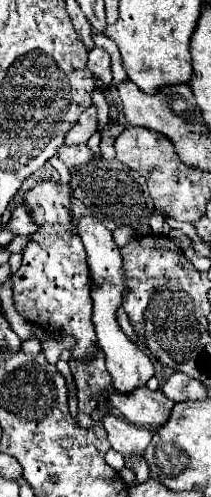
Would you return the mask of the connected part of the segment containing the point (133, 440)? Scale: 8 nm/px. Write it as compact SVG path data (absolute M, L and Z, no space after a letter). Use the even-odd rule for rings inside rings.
M107 415L101 423L107 429L111 447L115 451L119 451L123 457L135 457L135 455L141 457L151 441L151 437L153 437L149 429L137 427L131 423L123 423L115 415Z

